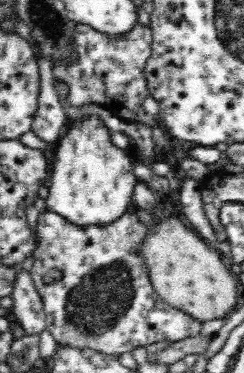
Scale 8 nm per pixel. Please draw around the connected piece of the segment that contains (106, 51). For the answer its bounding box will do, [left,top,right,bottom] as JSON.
[53,18,162,128]

